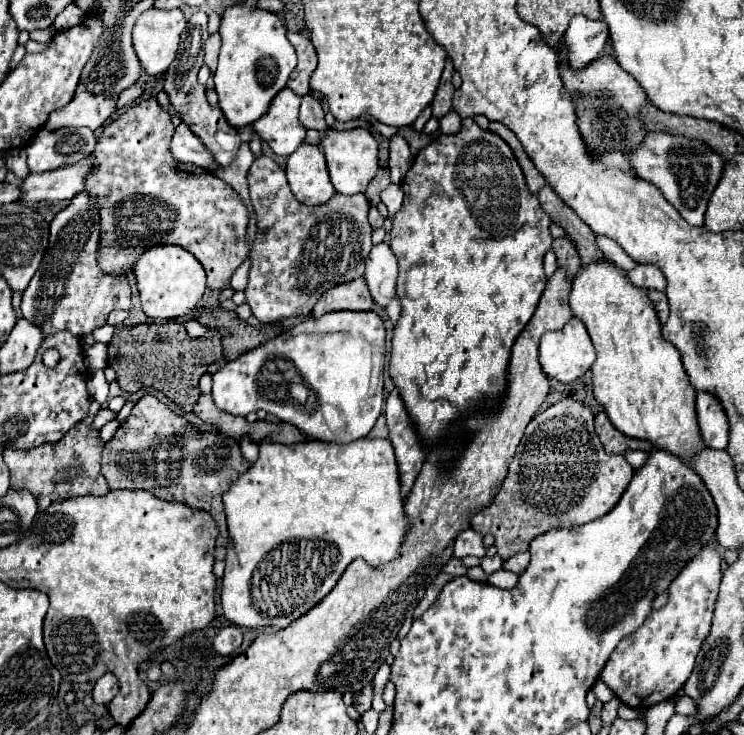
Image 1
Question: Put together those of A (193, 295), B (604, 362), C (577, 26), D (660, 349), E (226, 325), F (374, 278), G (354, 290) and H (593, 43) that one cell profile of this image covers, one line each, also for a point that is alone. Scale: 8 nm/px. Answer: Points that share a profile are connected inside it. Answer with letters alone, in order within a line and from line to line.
A
B D
C H
E
F
G

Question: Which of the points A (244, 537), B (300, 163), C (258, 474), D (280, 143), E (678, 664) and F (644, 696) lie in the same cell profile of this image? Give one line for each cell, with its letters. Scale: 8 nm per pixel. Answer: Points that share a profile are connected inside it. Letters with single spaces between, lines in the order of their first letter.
A C
B
D
E F

